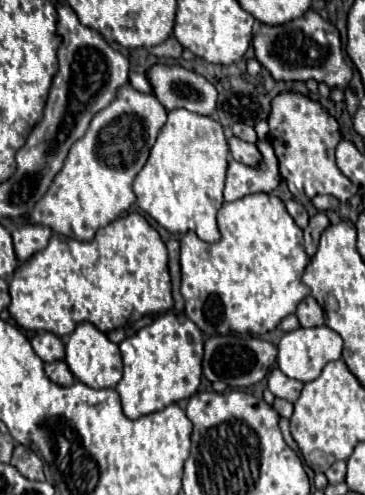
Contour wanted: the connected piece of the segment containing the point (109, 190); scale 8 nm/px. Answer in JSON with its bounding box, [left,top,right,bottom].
[29,84,167,240]

